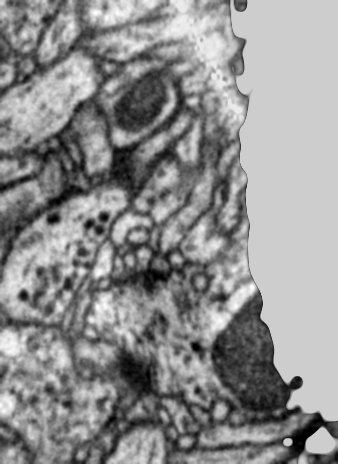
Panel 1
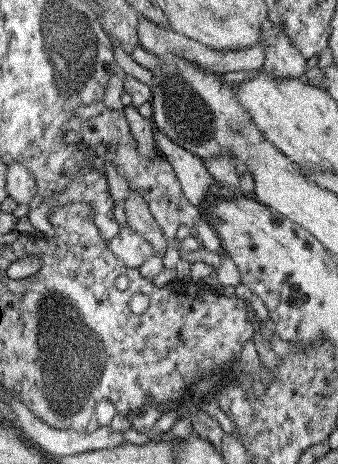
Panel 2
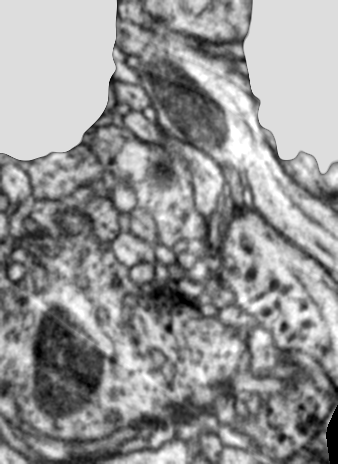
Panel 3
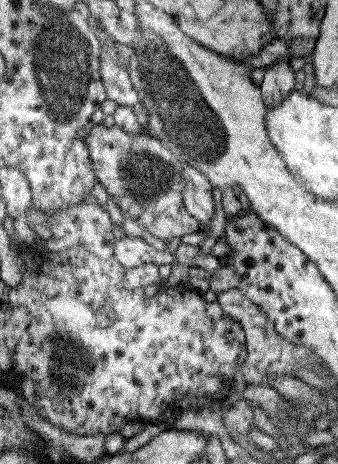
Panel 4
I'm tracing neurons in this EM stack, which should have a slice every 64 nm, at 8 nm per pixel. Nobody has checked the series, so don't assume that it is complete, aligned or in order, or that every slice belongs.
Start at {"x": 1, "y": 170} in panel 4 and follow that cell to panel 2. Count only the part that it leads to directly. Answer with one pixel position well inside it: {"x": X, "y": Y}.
{"x": 18, "y": 183}

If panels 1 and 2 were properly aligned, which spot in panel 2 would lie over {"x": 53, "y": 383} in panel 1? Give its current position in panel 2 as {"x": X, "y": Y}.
{"x": 278, "y": 396}

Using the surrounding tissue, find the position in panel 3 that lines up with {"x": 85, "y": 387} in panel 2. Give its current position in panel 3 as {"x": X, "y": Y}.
{"x": 88, "y": 392}

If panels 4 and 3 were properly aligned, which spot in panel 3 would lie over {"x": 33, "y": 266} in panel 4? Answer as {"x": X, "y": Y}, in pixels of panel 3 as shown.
{"x": 33, "y": 262}

